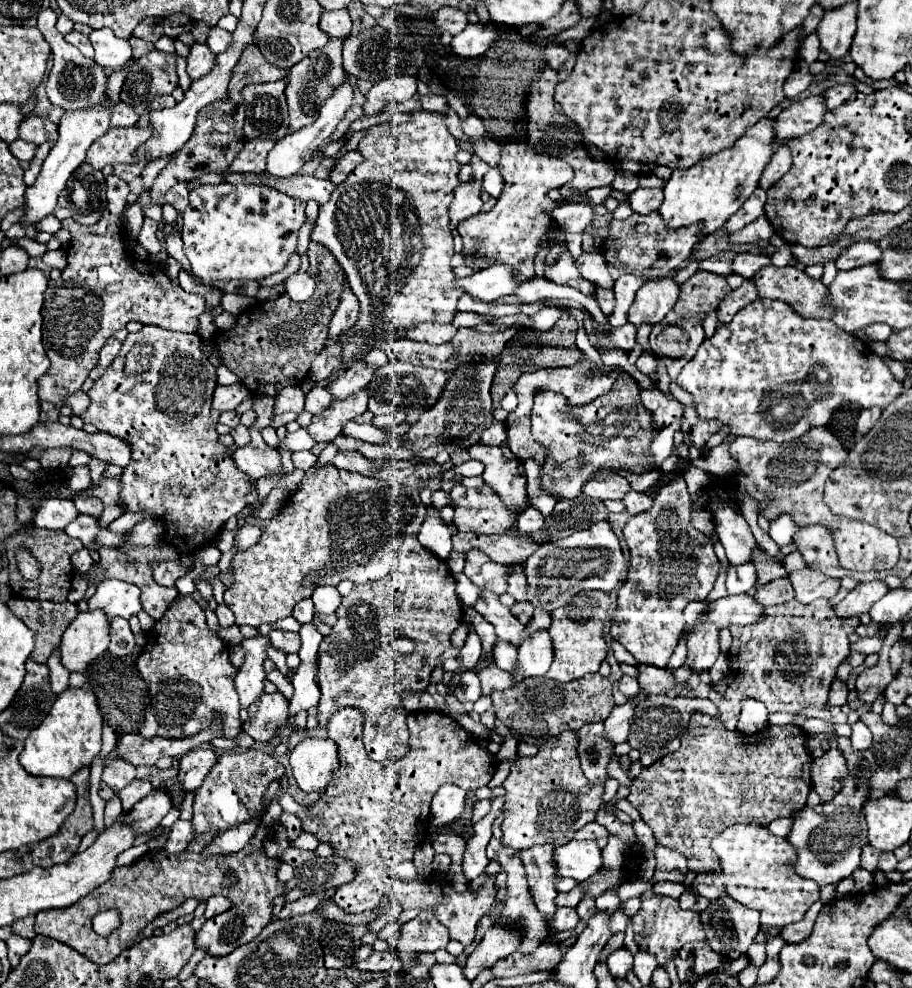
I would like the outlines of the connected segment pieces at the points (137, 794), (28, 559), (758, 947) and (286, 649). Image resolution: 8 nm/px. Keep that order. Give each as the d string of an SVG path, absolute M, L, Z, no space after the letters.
M134 778L124 790L120 790L122 808L124 808L126 812L130 812L132 806L134 806L136 802L140 802L150 790L152 790L152 784L150 784L148 780L138 780L138 778Z
M18 548L16 554L16 562L18 562L18 570L22 572L22 576L26 580L36 580L40 576L40 562L32 556L32 552L28 548Z
M752 943L747 951L752 966L760 967L766 960L766 949L763 943Z
M274 630L274 632L270 632L270 640L272 640L272 646L276 650L282 650L284 654L298 654L298 650L300 650L300 636L298 634Z

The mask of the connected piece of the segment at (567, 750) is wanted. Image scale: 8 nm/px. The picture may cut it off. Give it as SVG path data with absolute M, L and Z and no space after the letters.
M566 730L546 740L536 756L520 758L512 766L510 776L504 782L506 818L502 822L502 842L506 846L518 850L538 844L562 846L570 842L582 826L596 820L604 796L604 786L596 786L586 780L578 762L576 746L576 732Z

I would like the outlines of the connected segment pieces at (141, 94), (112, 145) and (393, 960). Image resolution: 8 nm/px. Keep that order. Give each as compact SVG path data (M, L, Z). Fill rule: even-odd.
M150 50L146 56L140 56L138 68L130 72L130 78L126 78L120 98L140 116L156 96L172 94L176 86L178 74L174 54Z
M110 128L100 140L90 146L90 154L86 158L88 164L102 170L106 164L116 166L120 162L132 162L132 152L144 144L152 136L152 128L138 130L132 128Z
M394 950L388 952L372 952L370 958L360 960L354 964L358 970L368 970L368 972L400 972L402 962Z

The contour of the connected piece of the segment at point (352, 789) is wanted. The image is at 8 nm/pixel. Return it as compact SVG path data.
M352 706L336 710L328 722L328 736L334 738L338 744L340 768L334 772L330 784L326 786L324 796L314 806L310 806L310 814L316 816L316 820L306 818L304 806L296 804L296 800L286 790L280 796L282 810L296 814L302 820L302 830L316 834L320 842L330 842L336 854L350 856L350 860L358 864L358 876L350 884L338 886L334 894L334 902L348 914L374 910L380 904L382 896L389 896L385 880L388 877L398 876L396 872L398 864L412 860L416 846L424 840L428 832L430 800L442 784L458 784L464 790L476 790L480 786L486 786L496 772L496 764L488 754L488 750L480 748L478 740L450 716L440 712L412 712L406 718L406 722L410 730L410 752L398 760L390 758L384 762L376 762L368 758L366 748L362 744L362 726L364 726L362 712L358 712L358 708Z

